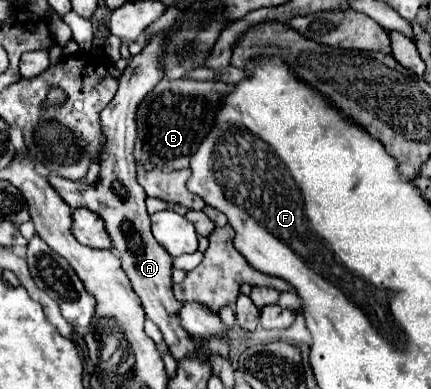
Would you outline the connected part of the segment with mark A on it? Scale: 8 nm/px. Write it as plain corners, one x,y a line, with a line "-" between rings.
153,34
141,54
133,56
129,66
125,68
123,76
119,78
119,90
115,98
103,108
101,112
101,128
105,142
101,144
101,170
99,170
99,182
87,184
83,180
71,182
59,176
49,176
49,182
53,188
61,194
61,198
75,210
75,208
89,208
91,212
99,214
105,222
107,234
113,240
115,250
123,258
123,270
131,280
133,290
143,302
145,314
149,320
153,320
159,330
163,332
163,340
169,346
169,352
175,360
193,356
197,352
197,346
177,320
177,310
181,308
181,302
175,300
171,290
171,256
169,252
153,238
151,234
151,222
145,208
145,192
137,182
137,166
133,158
133,142
135,142
135,110
141,102
141,96
145,96
153,84
157,84
165,72
161,68
161,56
165,52
167,34

